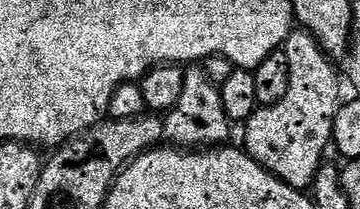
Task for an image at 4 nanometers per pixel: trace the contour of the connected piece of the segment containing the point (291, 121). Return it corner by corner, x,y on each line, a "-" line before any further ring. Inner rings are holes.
305,29
291,30
287,37
284,50
288,57
288,94
276,105
271,107
259,106
257,111
252,113
252,117
244,125
246,131
246,143
244,149
261,167
268,169
280,181
284,181
289,187
295,187
297,191
305,192
313,188
314,178
318,176
318,171
324,166
322,154
332,147
334,137
334,122
336,113
342,107
344,96
342,96
342,83
338,80
338,71
335,60
320,49
316,37
312,37

